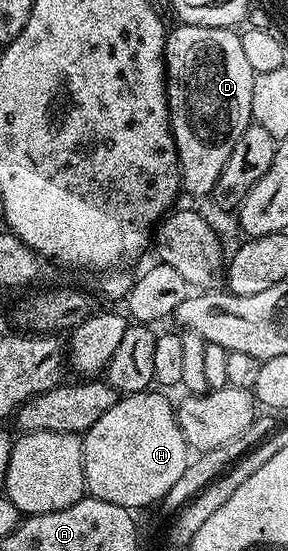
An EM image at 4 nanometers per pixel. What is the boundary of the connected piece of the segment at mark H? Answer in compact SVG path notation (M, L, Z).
M152 393L117 397L114 408L110 408L110 412L102 412L98 424L84 431L84 485L91 497L139 512L143 506L155 507L159 504L186 470L190 448L182 436L182 428L178 428L173 403L168 403L160 394Z

